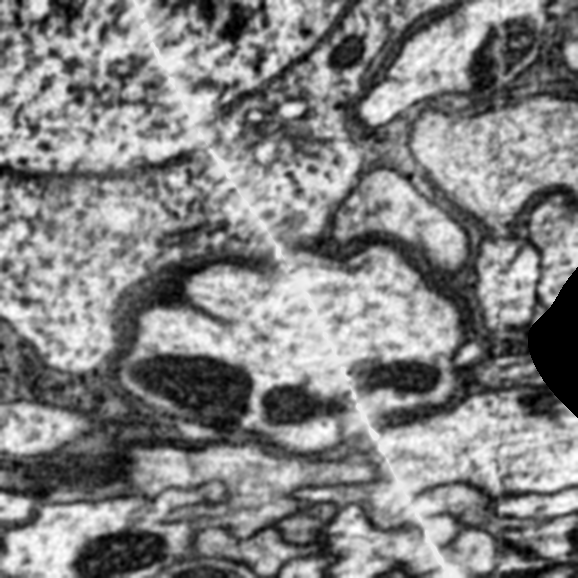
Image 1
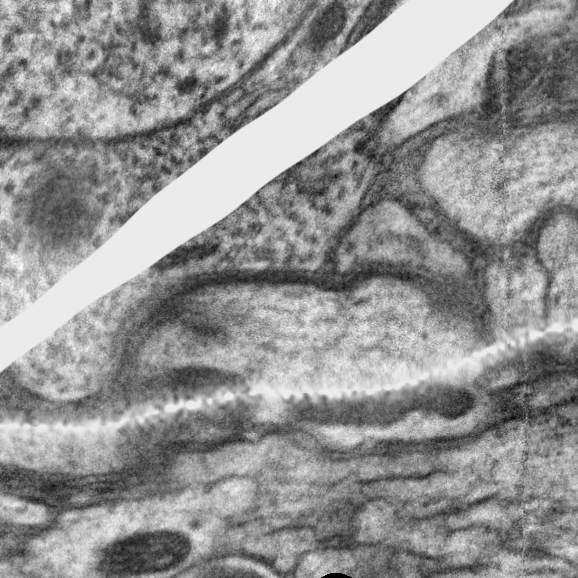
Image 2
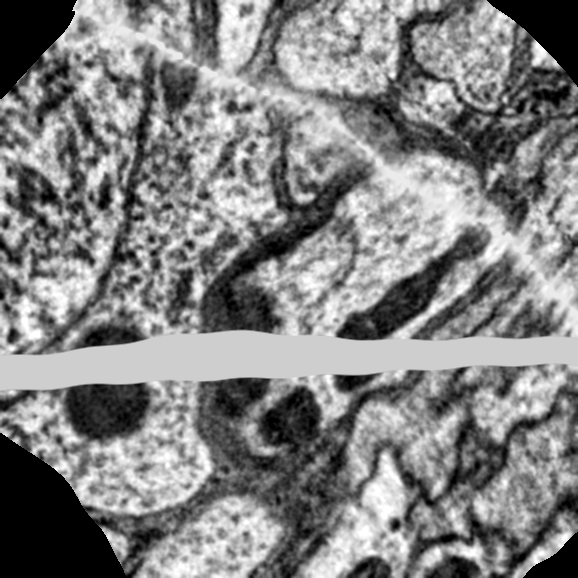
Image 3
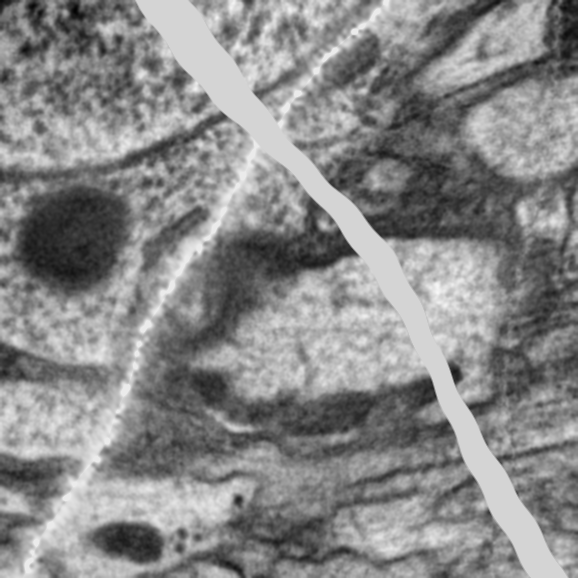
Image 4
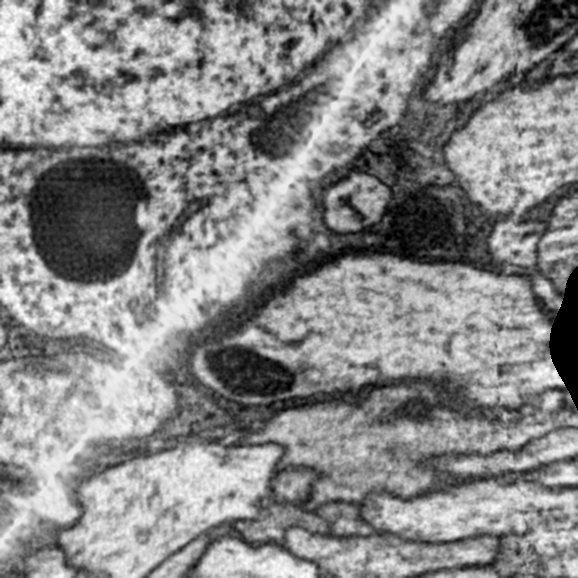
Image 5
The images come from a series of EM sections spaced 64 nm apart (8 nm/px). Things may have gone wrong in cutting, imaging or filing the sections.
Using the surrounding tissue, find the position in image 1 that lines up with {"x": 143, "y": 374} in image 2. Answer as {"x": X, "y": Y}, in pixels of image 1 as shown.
{"x": 153, "y": 357}

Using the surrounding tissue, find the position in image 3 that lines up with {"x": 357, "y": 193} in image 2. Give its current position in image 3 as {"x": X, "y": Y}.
{"x": 265, "y": 140}

